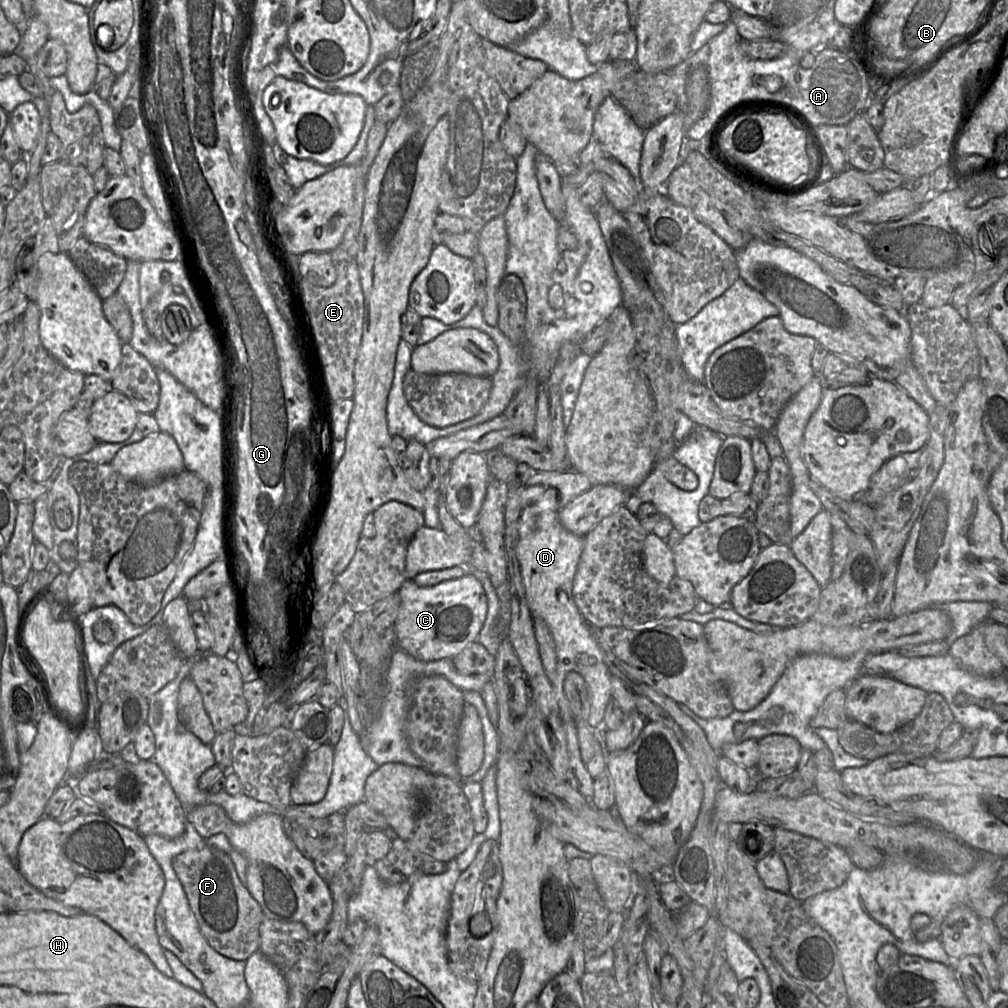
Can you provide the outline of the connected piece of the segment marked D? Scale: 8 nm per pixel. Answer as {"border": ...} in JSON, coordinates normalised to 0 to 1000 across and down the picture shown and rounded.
{"border":[[[527,501],[519,505],[514,516],[513,525],[515,533],[512,542],[512,552],[516,561],[523,601],[529,613],[536,614],[542,619],[551,641],[552,665],[551,673],[547,676],[547,680],[562,726],[563,754],[561,772],[569,783],[574,785],[580,792],[585,793],[589,787],[589,772],[583,766],[577,754],[572,721],[566,711],[564,697],[559,684],[560,675],[564,667],[570,666],[576,669],[585,687],[584,691],[578,697],[578,713],[588,721],[597,721],[600,703],[606,693],[606,671],[598,655],[597,645],[590,632],[586,629],[575,605],[571,602],[567,589],[568,575],[577,550],[580,533],[572,532],[562,526],[555,517],[554,508],[533,501]]]}

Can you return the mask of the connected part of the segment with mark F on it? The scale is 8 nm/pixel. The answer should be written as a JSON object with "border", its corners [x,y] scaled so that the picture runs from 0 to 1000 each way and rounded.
{"border":[[[202,839],[176,848],[171,855],[197,922],[206,937],[222,949],[244,953],[258,940],[258,917],[262,910],[255,894],[237,872],[226,847]]]}

